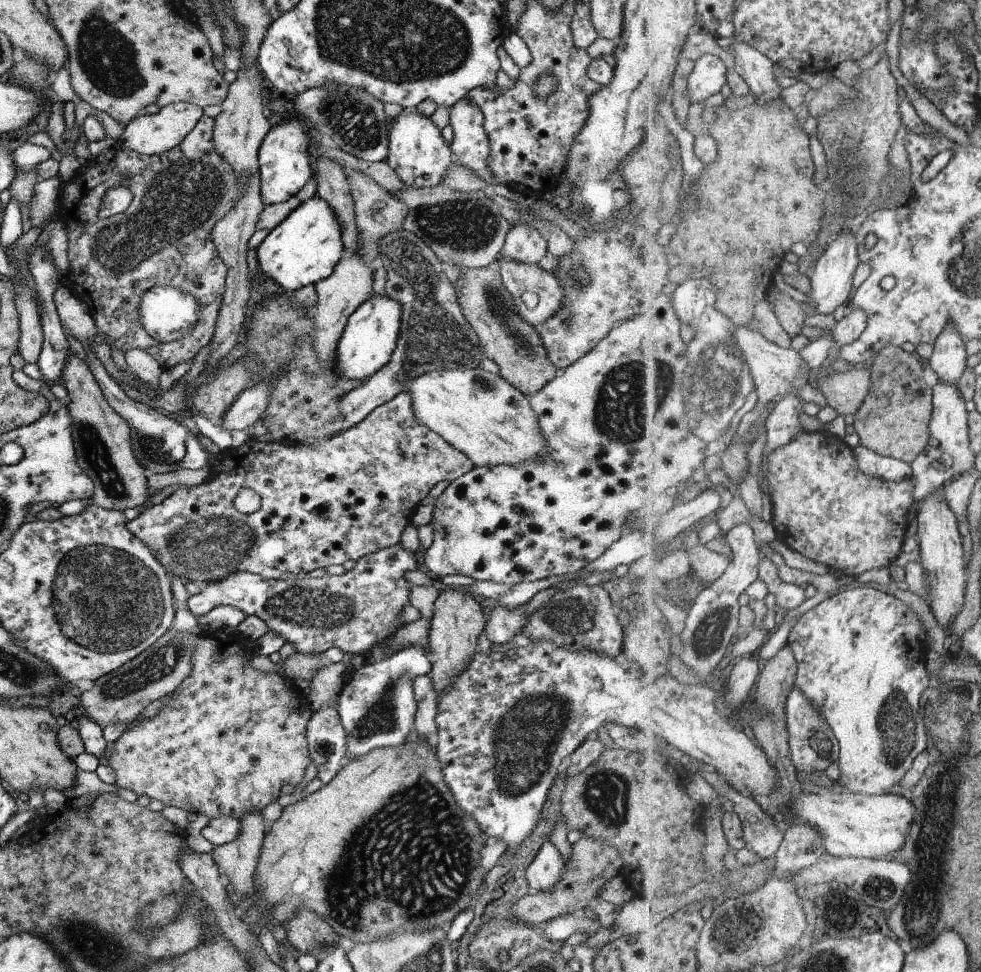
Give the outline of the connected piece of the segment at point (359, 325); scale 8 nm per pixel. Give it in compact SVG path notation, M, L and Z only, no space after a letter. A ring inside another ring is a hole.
M370 295L363 304L357 306L357 310L347 318L345 328L336 342L335 364L342 375L339 378L360 380L361 384L389 362L399 334L399 314L399 304L387 296Z

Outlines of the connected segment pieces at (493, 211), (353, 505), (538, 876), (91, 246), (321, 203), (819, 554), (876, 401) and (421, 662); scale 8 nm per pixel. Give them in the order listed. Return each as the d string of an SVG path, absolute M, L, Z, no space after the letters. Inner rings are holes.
M435 185L388 193L405 204L407 214L402 230L411 232L425 246L429 246L440 263L456 266L460 271L493 265L511 227L501 215L501 206L488 198L487 191L459 192Z
M409 393L396 394L391 400L374 408L361 422L324 443L316 443L309 447L287 447L281 443L247 439L236 448L221 450L216 462L217 466L221 465L221 467L213 472L205 483L188 489L177 487L157 504L146 506L141 510L139 517L126 522L129 532L146 544L146 547L149 547L151 554L162 564L165 571L177 574L183 583L192 581L201 586L209 581L223 580L226 574L241 571L258 574L265 579L278 579L281 576L306 574L314 568L324 569L329 564L343 564L345 560L356 561L377 552L380 548L397 544L402 530L410 523L416 506L421 499L427 497L429 490L437 482L451 482L473 468L470 460L462 452L453 448L437 433L429 430L416 419L412 411L412 400ZM241 488L249 488L259 495L261 501L259 510L251 514L242 514L233 507L233 498Z
M545 841L524 872L530 892L544 891L559 881L563 867L563 859L555 846Z
M201 115L201 118L197 121L197 124L194 124L193 128L176 144L173 145L171 149L167 149L165 152L156 154L156 155L142 155L136 153L134 150L126 149L125 147L121 148L119 144L115 145L112 150L113 156L107 162L98 162L95 160L87 160L78 170L75 177L68 182L62 182L60 186L60 196L59 196L59 210L58 213L61 215L61 222L63 222L63 227L67 231L67 248L66 255L69 263L68 272L66 277L62 280L63 283L68 285L71 294L80 301L83 301L86 304L86 307L89 309L91 318L93 319L94 325L98 332L102 332L105 335L108 335L110 339L110 346L121 350L121 354L125 354L128 350L131 349L141 349L143 352L146 352L149 356L152 356L163 369L171 368L175 364L181 362L191 363L193 357L203 346L208 344L213 336L214 324L217 318L217 313L222 301L222 294L224 293L225 288L225 278L227 269L215 248L213 248L213 243L211 242L211 232L213 225L217 220L221 219L222 216L225 216L233 204L235 204L235 198L239 194L239 188L237 188L237 174L231 172L229 164L213 150L213 142L211 142L211 132L213 128L213 119L209 116ZM114 181L121 181L121 184L127 185L129 190L132 192L132 199L129 202L129 206L123 210L123 212L114 214L110 217L105 217L100 219L97 216L94 216L94 212L98 210L98 206L102 197L102 194L105 192L105 189L108 189ZM151 287L173 287L176 289L181 289L183 292L190 294L197 302L199 302L199 314L197 315L197 322L192 324L190 331L185 333L182 337L175 339L174 341L167 341L163 345L159 345L151 335L148 335L142 324L139 322L140 316L138 313L138 304L141 300L141 295L144 294L146 290L149 290Z
M316 194L299 203L285 220L266 235L255 248L255 260L263 276L283 288L284 293L293 293L298 288L327 278L343 255L339 224L327 202Z
M826 431L801 433L794 441L776 449L765 465L770 470L767 478L770 480L770 494L774 506L774 525L778 532L778 539L787 544L792 550L808 559L825 564L829 569L840 570L843 576L847 577L857 577L865 574L865 572L869 572L869 570L881 570L881 568L892 566L893 562L899 558L899 554L902 554L901 546L903 546L903 540L907 538L908 528L911 524L911 520L907 518L907 514L909 514L909 508L915 502L913 500L913 488L915 488L915 484L910 478L904 478L895 482L883 479L882 477L865 474L857 466L857 458L853 454L853 448L850 448L849 444L842 438Z
M889 345L876 358L895 360L895 378L873 374L870 393L855 416L855 432L862 446L911 465L932 439L930 425L934 411L934 390L925 382L928 377L926 366L916 354L909 354L900 347Z
M413 645L380 661L351 669L336 700L336 711L346 732L343 762L361 756L372 748L396 747L407 741L416 709L412 680L430 672L430 662L419 645Z

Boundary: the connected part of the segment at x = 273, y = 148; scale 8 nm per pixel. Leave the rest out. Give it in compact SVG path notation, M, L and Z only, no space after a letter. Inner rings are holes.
M291 112L282 121L271 123L267 136L257 150L259 196L264 207L285 202L287 198L295 196L303 184L312 178L313 138L309 126Z

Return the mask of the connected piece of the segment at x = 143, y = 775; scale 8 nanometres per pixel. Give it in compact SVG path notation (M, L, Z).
M217 630L217 632L206 631L201 633L201 642L196 644L196 648L192 654L191 672L182 680L177 688L170 694L174 694L173 698L167 702L167 706L163 708L157 715L149 720L145 720L129 731L123 733L113 744L114 753L112 758L108 759L108 766L114 772L114 784L118 788L131 790L133 794L139 796L147 796L149 800L159 800L164 806L174 806L182 808L187 812L195 812L195 814L203 814L207 818L215 817L231 817L237 820L243 813L249 811L260 811L266 804L277 800L281 795L281 786L283 784L297 785L303 776L305 769L309 766L310 758L308 755L308 744L306 741L305 727L312 711L309 709L309 701L299 692L291 692L290 682L281 674L267 674L260 670L247 666L248 661L256 651L253 647L257 646L256 642L250 642L235 630Z

